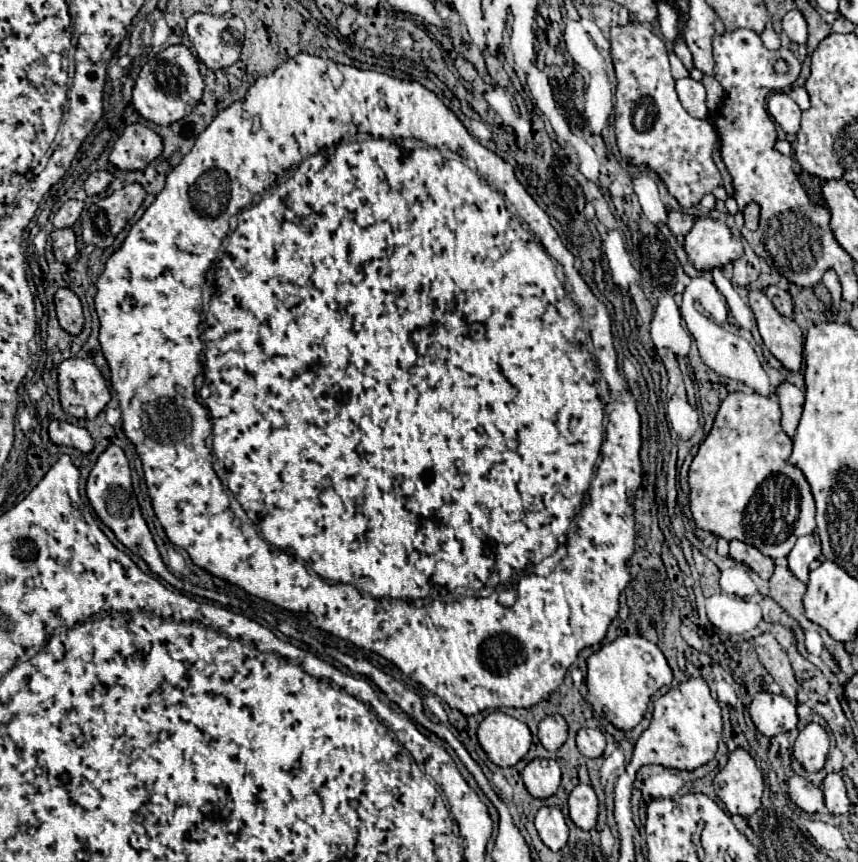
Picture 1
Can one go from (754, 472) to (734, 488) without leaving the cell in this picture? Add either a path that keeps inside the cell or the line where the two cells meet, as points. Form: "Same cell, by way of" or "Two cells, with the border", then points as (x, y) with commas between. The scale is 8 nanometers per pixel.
Same cell, by way of (744, 481)

